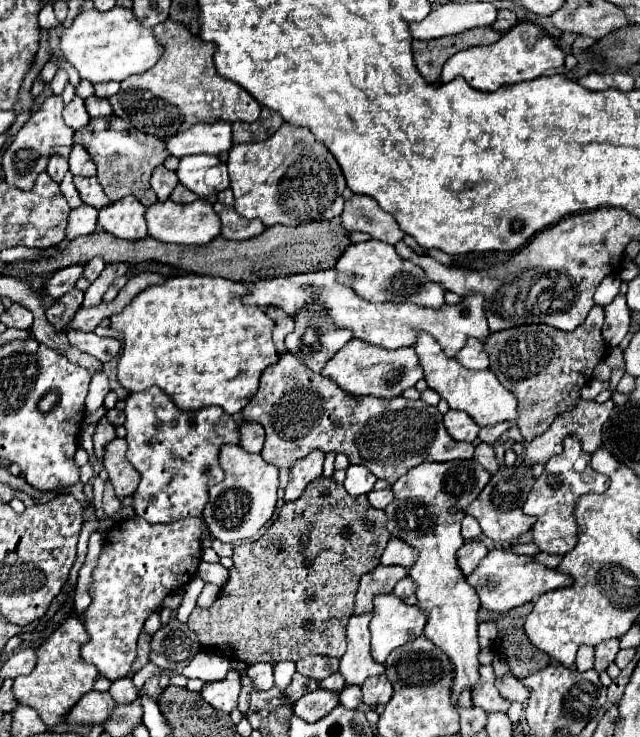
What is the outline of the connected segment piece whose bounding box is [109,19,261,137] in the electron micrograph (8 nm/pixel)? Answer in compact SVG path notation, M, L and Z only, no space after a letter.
M171 19L159 23L153 29L153 35L163 45L163 55L149 71L121 81L119 93L109 97L117 117L131 123L139 131L157 137L171 137L187 131L195 123L213 123L217 119L227 123L251 123L259 117L261 105L243 87L223 79L217 73L213 63L215 45L193 37L185 25Z

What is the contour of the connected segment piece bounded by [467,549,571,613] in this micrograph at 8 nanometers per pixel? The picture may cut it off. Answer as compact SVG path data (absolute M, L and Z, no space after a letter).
M505 549L489 551L485 555L485 559L477 565L477 569L471 575L467 575L467 581L477 591L481 605L489 611L495 611L495 613L509 611L513 607L519 607L519 605L529 603L529 601L537 601L543 593L547 593L551 589L571 585L569 575L559 573L555 569L547 569L547 567L535 563L531 557L515 555L515 553L505 551Z

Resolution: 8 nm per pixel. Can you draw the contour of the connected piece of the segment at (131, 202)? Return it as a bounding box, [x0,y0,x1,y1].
[99,195,147,241]

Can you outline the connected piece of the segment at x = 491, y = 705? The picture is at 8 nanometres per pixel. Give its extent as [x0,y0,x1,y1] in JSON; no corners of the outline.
[473,665,509,713]

